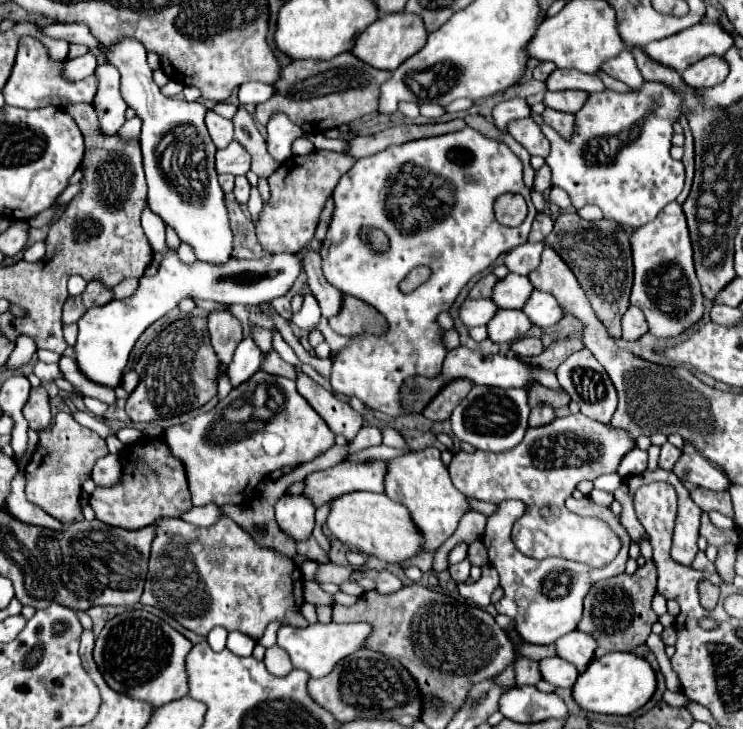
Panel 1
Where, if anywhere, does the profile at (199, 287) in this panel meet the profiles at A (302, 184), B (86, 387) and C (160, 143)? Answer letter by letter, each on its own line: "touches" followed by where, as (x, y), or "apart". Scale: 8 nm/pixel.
A: touches (283, 253)
B: touches (90, 378)
C: touches (157, 216)

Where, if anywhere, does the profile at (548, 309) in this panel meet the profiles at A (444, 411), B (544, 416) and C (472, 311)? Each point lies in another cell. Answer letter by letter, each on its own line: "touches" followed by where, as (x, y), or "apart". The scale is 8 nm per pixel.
A: apart
B: apart
C: apart

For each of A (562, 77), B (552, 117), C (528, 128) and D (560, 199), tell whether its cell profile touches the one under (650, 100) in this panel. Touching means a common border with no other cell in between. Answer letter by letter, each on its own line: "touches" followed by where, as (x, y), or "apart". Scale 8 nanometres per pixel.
A: touches (597, 91)
B: touches (557, 131)
C: touches (543, 134)
D: touches (567, 192)

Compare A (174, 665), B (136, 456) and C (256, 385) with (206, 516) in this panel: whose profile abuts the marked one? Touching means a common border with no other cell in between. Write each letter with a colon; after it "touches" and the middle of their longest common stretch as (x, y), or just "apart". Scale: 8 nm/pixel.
A: apart
B: touches (185, 511)
C: touches (207, 504)

